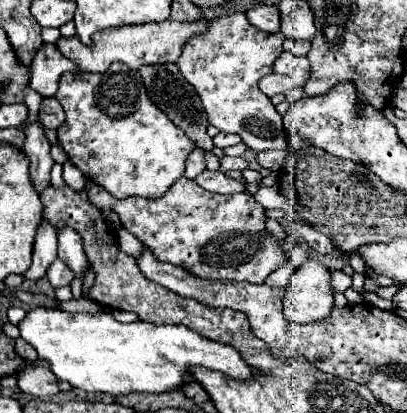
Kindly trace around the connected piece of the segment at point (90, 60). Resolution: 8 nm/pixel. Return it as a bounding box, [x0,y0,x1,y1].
[55,18,209,72]

